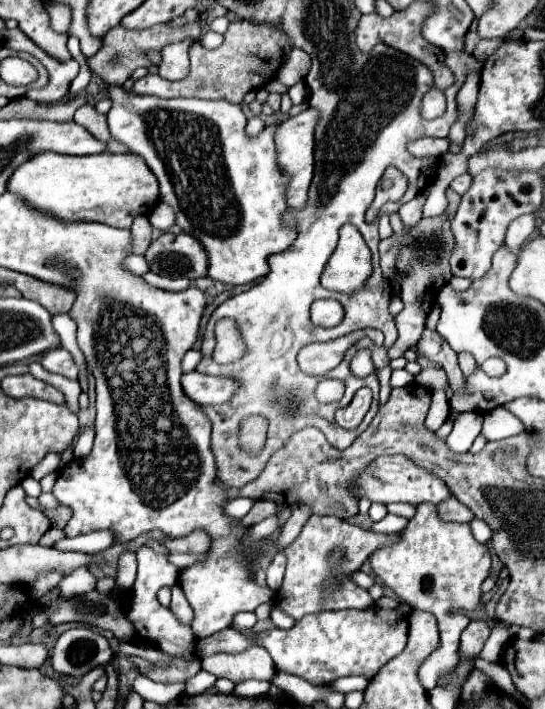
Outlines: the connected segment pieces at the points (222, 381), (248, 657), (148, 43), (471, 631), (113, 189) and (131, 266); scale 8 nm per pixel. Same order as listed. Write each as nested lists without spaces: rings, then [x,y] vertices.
[[[189,371],[181,379],[183,389],[187,397],[201,405],[219,405],[225,403],[233,397],[237,391],[239,383],[229,377],[213,377],[213,375],[203,375],[199,371]]]
[[[253,646],[237,653],[237,655],[227,655],[227,653],[217,653],[201,659],[201,669],[217,675],[231,679],[235,683],[245,681],[245,679],[263,679],[271,681],[275,671],[273,671],[273,660],[269,653],[262,647]]]
[[[162,23],[153,25],[149,29],[143,29],[143,31],[129,31],[123,25],[117,25],[117,27],[113,27],[113,31],[109,31],[103,37],[103,47],[94,56],[87,58],[87,63],[90,69],[106,84],[123,85],[137,67],[149,68],[153,65],[145,57],[145,51],[160,52],[165,45],[185,39],[185,35],[189,35],[193,41],[199,41],[199,37],[201,37],[199,23],[187,23],[183,27],[172,27],[169,23]]]
[[[481,619],[471,621],[461,635],[461,655],[463,655],[463,659],[473,661],[481,653],[489,633],[491,633],[491,629],[485,621],[481,621]]]
[[[41,153],[23,163],[9,179],[11,193],[21,195],[39,211],[65,221],[99,221],[111,227],[129,229],[134,217],[149,213],[159,201],[159,183],[145,159],[135,153],[99,153],[89,157],[67,157]]]
[[[131,255],[129,259],[125,259],[125,267],[137,275],[145,275],[149,271],[149,263],[143,255]]]

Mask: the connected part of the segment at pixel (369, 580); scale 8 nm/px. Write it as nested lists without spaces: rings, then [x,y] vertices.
[[[355,571],[355,573],[349,573],[349,579],[351,579],[355,585],[363,587],[363,589],[369,589],[369,587],[375,583],[375,579],[373,579],[371,575],[363,573],[363,571]]]

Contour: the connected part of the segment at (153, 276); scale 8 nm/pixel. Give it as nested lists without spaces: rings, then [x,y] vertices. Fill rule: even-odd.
[[[149,271],[145,277],[143,277],[149,285],[153,287],[159,287],[159,289],[165,289],[165,291],[183,291],[189,287],[189,281],[185,277],[161,277],[153,271]]]

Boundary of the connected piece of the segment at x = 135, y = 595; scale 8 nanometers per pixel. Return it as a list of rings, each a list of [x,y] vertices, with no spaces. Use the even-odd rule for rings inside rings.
[[[141,547],[137,551],[137,561],[139,561],[139,569],[137,569],[137,581],[133,585],[133,593],[131,593],[131,603],[129,603],[129,609],[127,609],[127,615],[131,619],[131,623],[137,627],[137,629],[147,629],[149,635],[145,635],[145,641],[165,653],[169,653],[171,657],[183,657],[183,659],[191,659],[195,649],[197,649],[197,637],[191,629],[191,625],[183,625],[175,615],[173,611],[161,607],[161,603],[157,601],[157,591],[161,587],[171,587],[177,583],[177,575],[179,575],[179,569],[175,565],[171,565],[167,561],[165,555],[159,555],[155,553],[153,549],[149,547]]]

